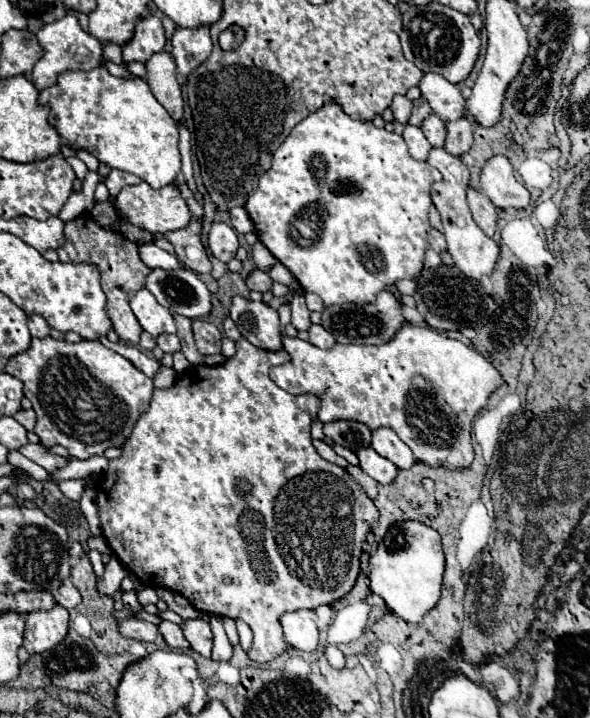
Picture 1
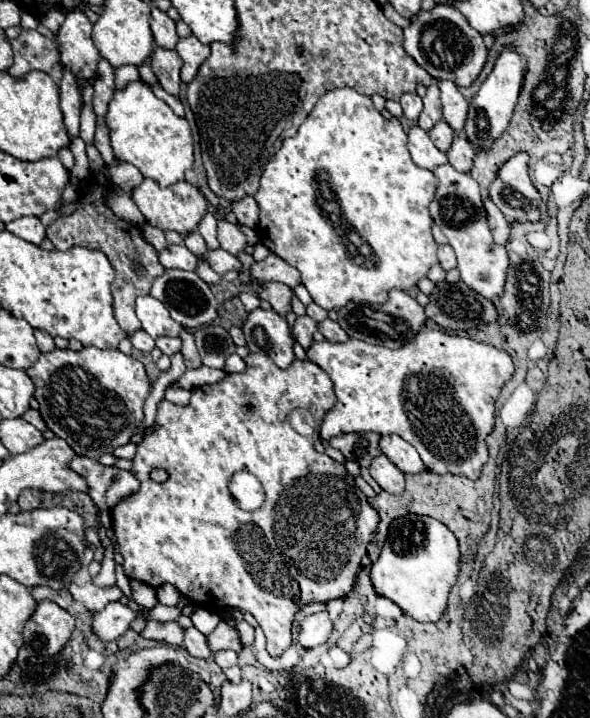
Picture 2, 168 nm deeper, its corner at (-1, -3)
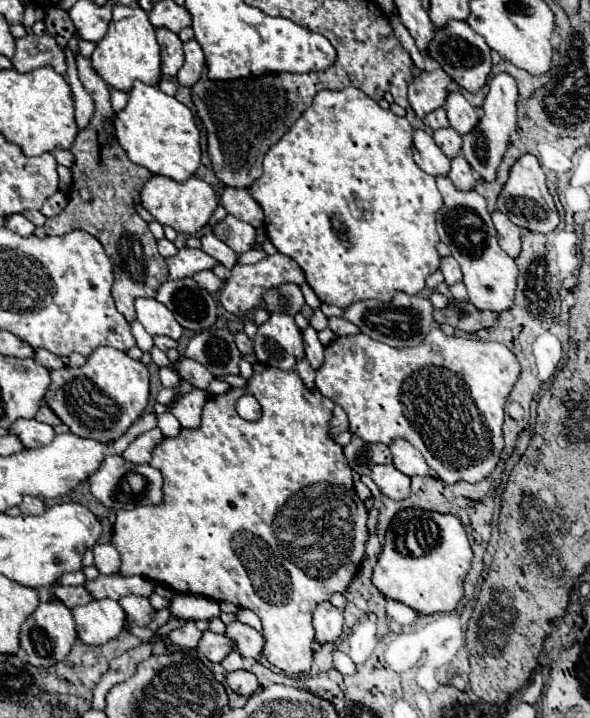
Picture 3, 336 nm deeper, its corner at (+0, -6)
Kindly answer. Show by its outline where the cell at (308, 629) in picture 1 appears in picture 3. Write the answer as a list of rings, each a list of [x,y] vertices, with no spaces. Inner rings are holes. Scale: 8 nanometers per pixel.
[[[322,602],[314,610],[312,626],[316,630],[314,640],[318,644],[334,642],[342,634],[342,612],[338,608],[334,608],[330,602]]]

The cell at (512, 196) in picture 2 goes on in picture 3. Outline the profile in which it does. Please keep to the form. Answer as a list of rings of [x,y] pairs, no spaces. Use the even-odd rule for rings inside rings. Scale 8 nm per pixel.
[[[524,154],[520,160],[516,160],[516,164],[510,168],[510,178],[504,184],[502,192],[498,194],[498,204],[496,208],[500,212],[504,212],[516,226],[522,226],[526,230],[532,232],[542,232],[548,234],[558,226],[558,210],[554,206],[552,196],[548,194],[546,182],[544,182],[544,172],[538,164],[538,158],[532,154]]]

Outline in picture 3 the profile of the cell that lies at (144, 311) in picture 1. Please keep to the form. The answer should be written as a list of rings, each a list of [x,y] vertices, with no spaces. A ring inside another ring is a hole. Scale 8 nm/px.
[[[138,298],[134,302],[138,322],[146,328],[150,336],[168,336],[172,340],[178,340],[182,336],[182,326],[176,322],[172,312],[152,298]]]

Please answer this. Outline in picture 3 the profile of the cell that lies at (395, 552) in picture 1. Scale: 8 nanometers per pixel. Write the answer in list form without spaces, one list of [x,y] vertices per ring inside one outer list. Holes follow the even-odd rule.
[[[402,510],[394,516],[386,530],[386,542],[382,548],[382,554],[378,556],[378,564],[372,574],[372,584],[392,600],[398,600],[418,614],[436,614],[436,612],[450,612],[456,608],[460,598],[464,596],[464,576],[470,570],[472,550],[466,538],[466,532],[462,530],[462,524],[458,518],[450,514],[438,514],[438,512],[426,512],[426,510]]]

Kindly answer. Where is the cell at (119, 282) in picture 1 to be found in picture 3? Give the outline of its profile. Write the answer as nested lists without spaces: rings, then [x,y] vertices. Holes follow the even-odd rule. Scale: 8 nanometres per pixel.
[[[78,54],[78,76],[84,84],[84,90],[94,100],[94,116],[90,124],[76,136],[74,146],[70,148],[76,156],[72,166],[72,188],[68,192],[68,206],[54,218],[48,218],[44,230],[48,236],[64,236],[74,230],[84,230],[102,242],[106,256],[114,264],[114,286],[112,298],[116,302],[118,312],[128,320],[136,320],[134,300],[136,298],[154,298],[160,284],[168,280],[166,260],[158,254],[156,238],[148,230],[148,224],[136,214],[134,202],[140,202],[140,188],[152,176],[146,168],[134,166],[124,150],[118,144],[110,144],[108,136],[102,128],[104,118],[114,118],[114,110],[110,106],[108,84],[92,70],[90,60]]]

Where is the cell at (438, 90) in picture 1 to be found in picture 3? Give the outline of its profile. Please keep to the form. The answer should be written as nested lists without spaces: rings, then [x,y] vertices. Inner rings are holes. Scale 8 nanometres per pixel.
[[[448,92],[446,96],[446,104],[444,110],[448,114],[450,126],[458,132],[458,134],[468,134],[476,122],[478,122],[478,112],[474,110],[474,106],[470,106],[470,102],[460,94],[460,92]]]

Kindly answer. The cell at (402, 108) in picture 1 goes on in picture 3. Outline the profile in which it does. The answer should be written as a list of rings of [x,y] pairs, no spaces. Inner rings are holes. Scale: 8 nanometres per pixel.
[[[424,70],[420,78],[414,78],[408,90],[408,102],[418,118],[424,118],[428,112],[440,108],[446,100],[450,76],[444,70]]]

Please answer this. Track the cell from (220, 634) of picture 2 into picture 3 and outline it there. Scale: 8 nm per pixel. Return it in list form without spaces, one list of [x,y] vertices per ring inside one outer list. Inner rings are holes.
[[[238,620],[226,626],[226,634],[224,636],[232,642],[234,650],[238,650],[240,656],[258,658],[262,654],[262,644],[264,644],[262,634],[256,632],[254,628],[238,622]]]

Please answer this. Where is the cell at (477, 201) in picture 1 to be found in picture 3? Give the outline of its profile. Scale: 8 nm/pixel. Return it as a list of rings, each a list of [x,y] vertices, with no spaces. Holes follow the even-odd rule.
[[[498,210],[492,212],[492,222],[494,222],[496,232],[498,232],[500,248],[512,258],[518,256],[518,252],[520,252],[520,232],[518,232],[518,228],[506,218],[506,214],[502,214]]]

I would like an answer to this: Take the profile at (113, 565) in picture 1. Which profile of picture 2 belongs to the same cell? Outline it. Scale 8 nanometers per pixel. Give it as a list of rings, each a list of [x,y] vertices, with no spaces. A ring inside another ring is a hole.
[[[197,609],[197,611],[191,615],[191,619],[193,619],[195,627],[197,627],[201,633],[205,633],[205,635],[209,635],[209,633],[217,627],[217,623],[221,621],[221,617],[219,617],[217,613],[207,611],[207,609]]]

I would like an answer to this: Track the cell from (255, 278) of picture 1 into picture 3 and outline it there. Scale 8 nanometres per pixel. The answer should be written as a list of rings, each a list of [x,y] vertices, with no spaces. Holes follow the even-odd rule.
[[[280,284],[264,294],[264,304],[270,314],[282,312],[288,316],[296,316],[304,306],[304,298],[296,284]]]

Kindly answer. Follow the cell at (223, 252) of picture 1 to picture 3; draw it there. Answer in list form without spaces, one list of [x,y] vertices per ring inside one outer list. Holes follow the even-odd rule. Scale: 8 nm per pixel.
[[[226,216],[224,220],[220,220],[214,230],[212,230],[226,246],[230,246],[236,254],[244,254],[250,248],[254,248],[254,240],[256,240],[256,230],[234,218],[234,216]]]

